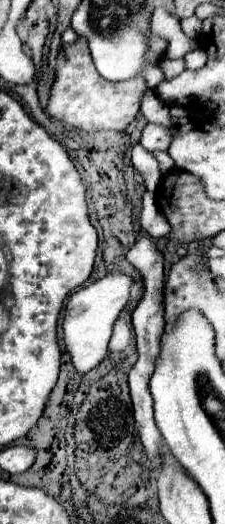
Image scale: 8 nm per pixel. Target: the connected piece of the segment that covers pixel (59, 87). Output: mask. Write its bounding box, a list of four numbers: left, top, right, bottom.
[47,38,147,132]

